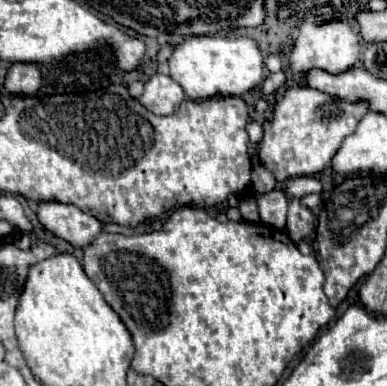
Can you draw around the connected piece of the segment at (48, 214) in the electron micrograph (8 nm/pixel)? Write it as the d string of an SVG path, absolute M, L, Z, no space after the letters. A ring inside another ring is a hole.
M57 201L37 203L37 219L47 231L69 241L73 247L85 247L101 233L101 223L95 217L83 213L75 205Z

